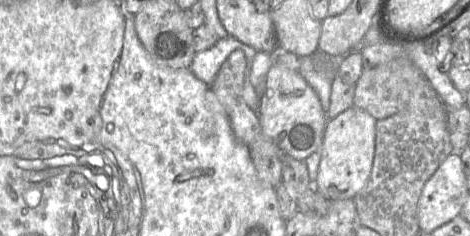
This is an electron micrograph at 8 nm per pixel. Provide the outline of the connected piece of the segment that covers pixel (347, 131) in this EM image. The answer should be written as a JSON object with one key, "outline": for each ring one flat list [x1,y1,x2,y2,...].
{"outline":[[351,107,328,119,320,148,320,164,315,183,316,192,336,201,353,199,367,184,375,154,377,120,368,112]]}

